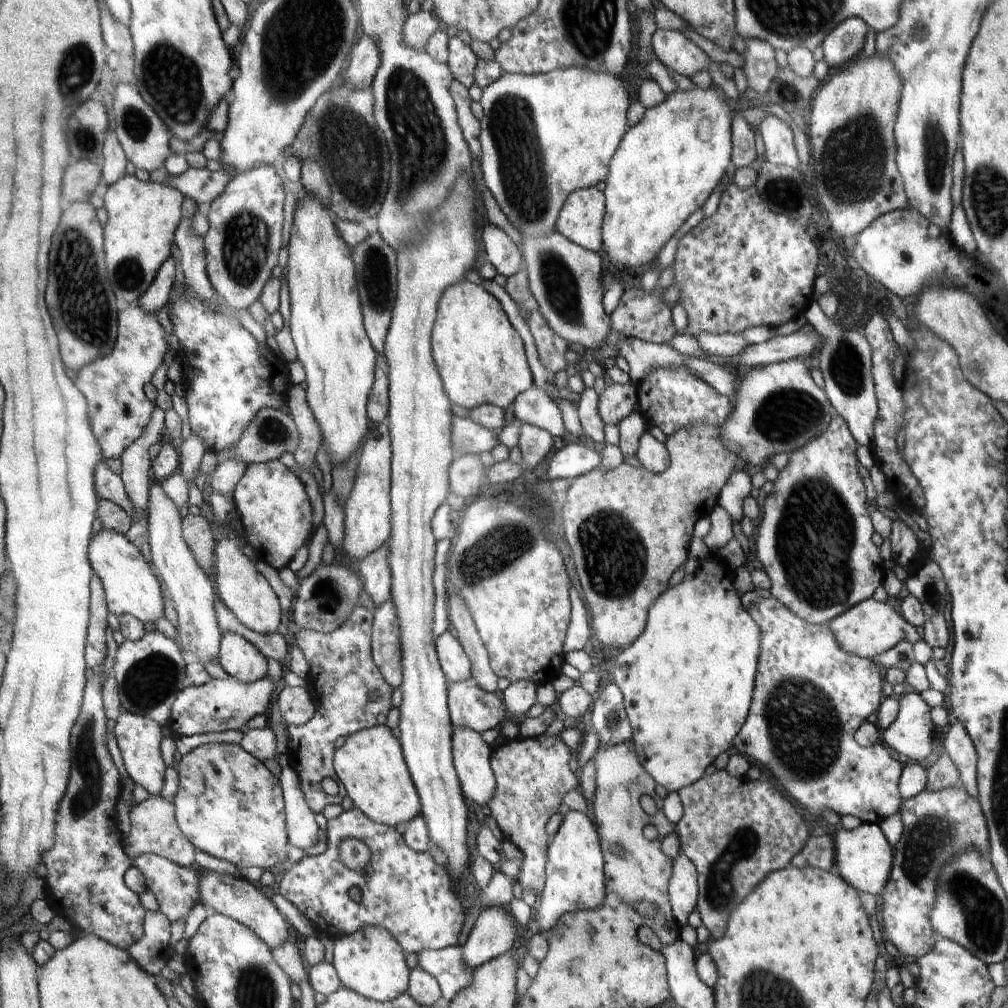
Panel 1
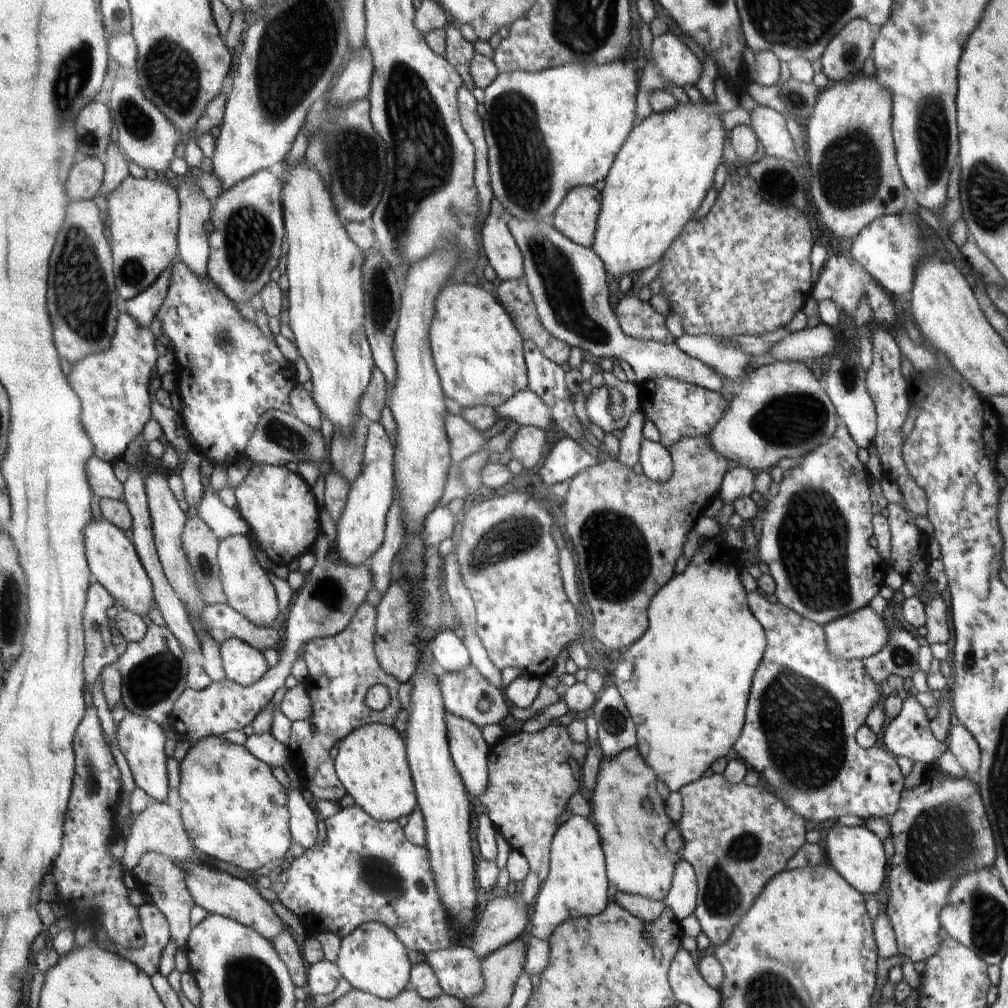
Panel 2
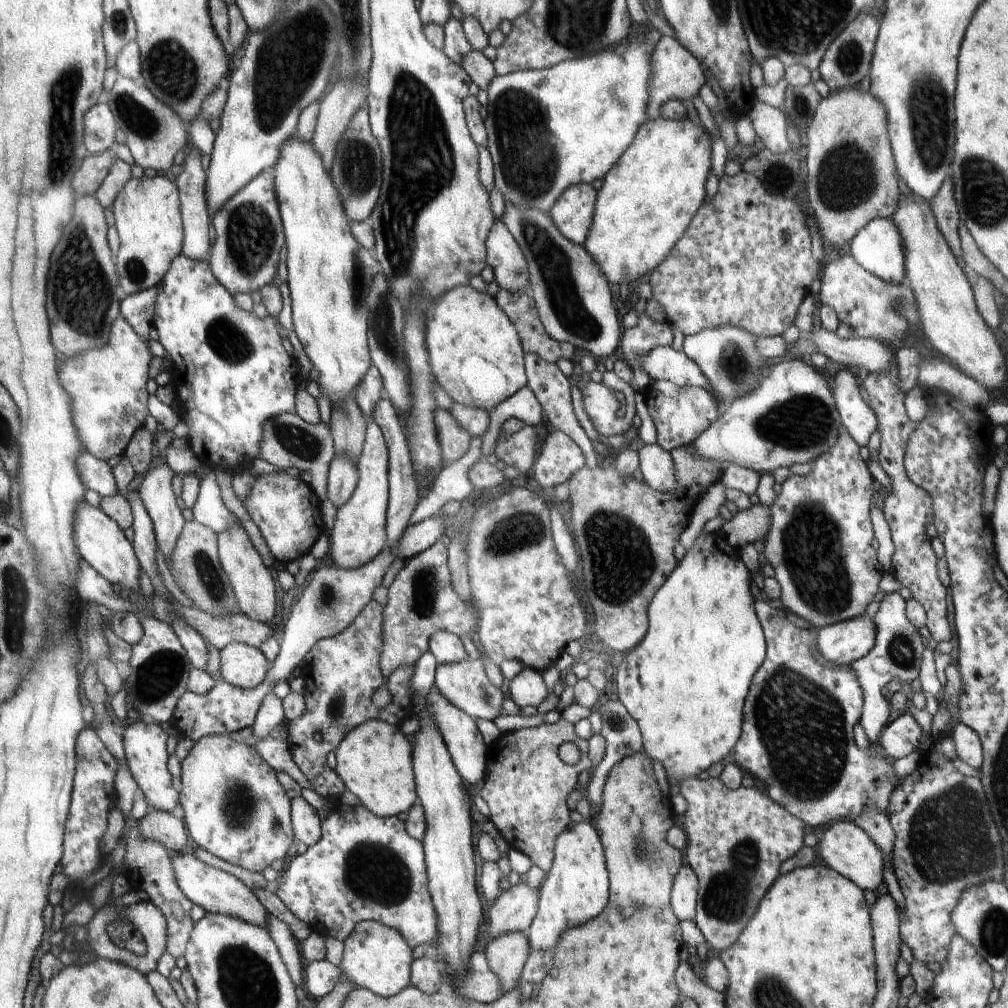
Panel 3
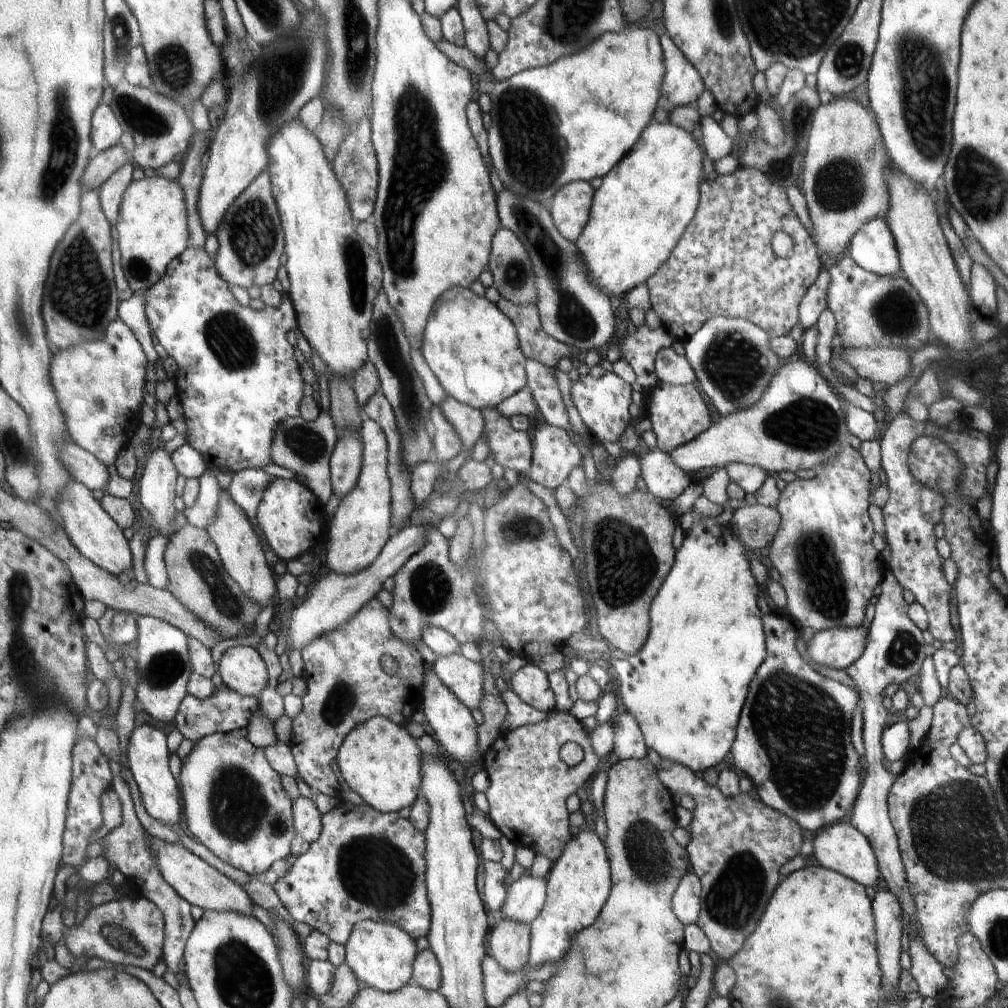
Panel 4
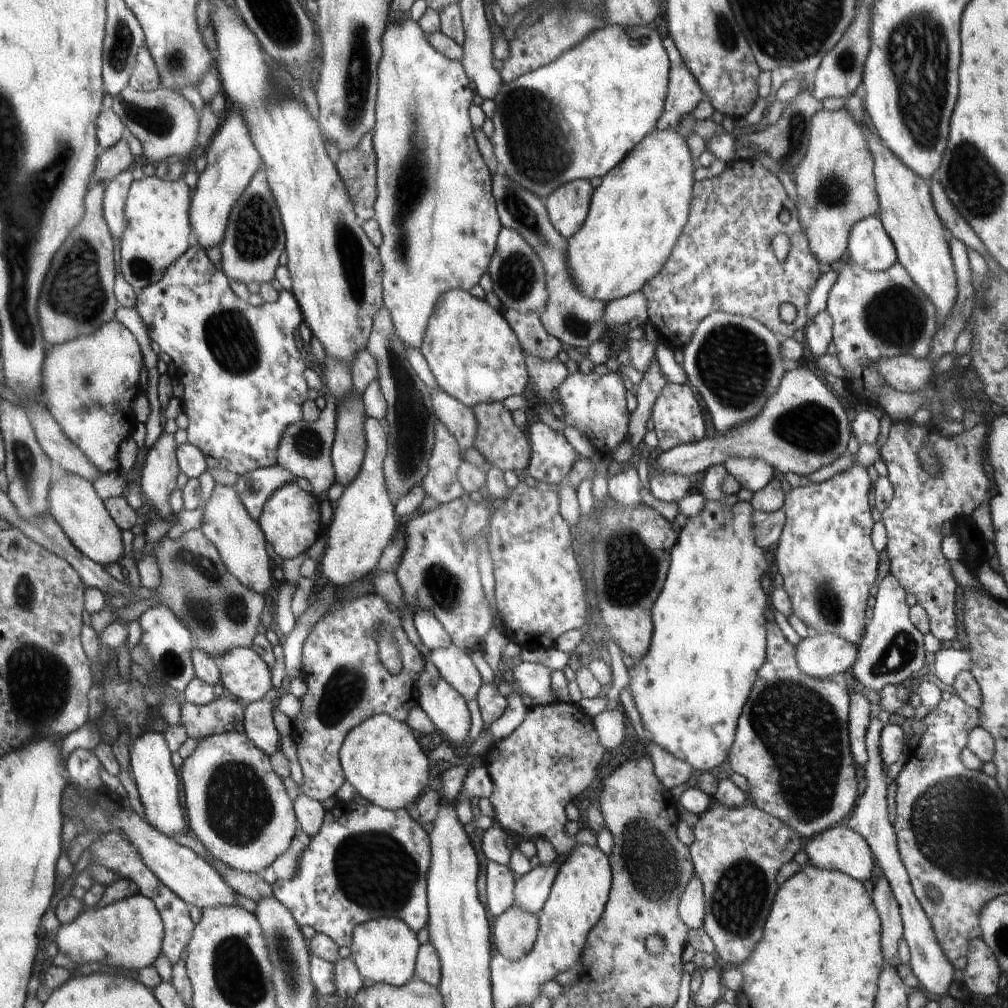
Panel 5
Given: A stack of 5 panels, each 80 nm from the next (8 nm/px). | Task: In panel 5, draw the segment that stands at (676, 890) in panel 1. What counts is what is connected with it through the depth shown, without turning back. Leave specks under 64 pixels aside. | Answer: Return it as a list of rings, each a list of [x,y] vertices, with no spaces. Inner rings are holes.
[[[694,875],[679,902],[679,916],[688,925],[688,928],[703,928],[705,917],[705,902],[703,884]]]

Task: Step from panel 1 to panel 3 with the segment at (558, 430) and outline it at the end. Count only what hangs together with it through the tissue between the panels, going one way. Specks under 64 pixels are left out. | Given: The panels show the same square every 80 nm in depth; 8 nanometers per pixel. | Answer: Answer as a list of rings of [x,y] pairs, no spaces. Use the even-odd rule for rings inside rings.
[[[528,386],[516,391],[510,399],[495,406],[489,413],[488,430],[481,436],[481,456],[486,458],[495,447],[495,441],[501,436],[501,427],[509,418],[519,418],[530,426],[538,426],[542,422],[542,405],[538,402],[532,389]]]

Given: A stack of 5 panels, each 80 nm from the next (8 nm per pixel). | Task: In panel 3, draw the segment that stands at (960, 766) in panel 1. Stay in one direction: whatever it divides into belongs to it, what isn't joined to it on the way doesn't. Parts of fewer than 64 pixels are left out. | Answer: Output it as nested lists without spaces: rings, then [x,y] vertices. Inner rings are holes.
[[[958,723],[951,730],[950,738],[954,741],[957,756],[976,770],[983,763],[983,750],[978,734],[964,723]]]

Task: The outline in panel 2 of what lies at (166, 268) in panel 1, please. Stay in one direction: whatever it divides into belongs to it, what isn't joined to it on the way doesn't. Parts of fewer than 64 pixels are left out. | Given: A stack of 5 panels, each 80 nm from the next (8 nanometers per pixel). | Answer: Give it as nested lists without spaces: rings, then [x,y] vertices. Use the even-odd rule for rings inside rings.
[[[171,268],[164,271],[146,291],[126,302],[127,311],[136,318],[140,326],[149,327],[154,318],[157,318],[158,309],[168,292],[170,273]]]

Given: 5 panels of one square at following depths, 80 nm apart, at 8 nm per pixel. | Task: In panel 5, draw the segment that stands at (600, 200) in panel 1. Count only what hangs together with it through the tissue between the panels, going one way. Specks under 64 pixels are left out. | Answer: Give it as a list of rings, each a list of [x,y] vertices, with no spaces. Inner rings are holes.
[[[573,180],[563,184],[545,200],[549,219],[555,229],[568,240],[582,226],[589,211],[592,184]]]

